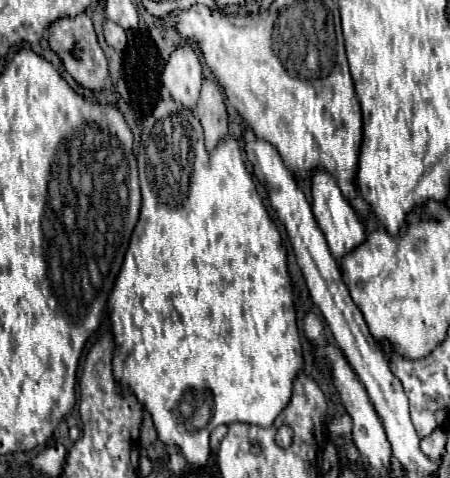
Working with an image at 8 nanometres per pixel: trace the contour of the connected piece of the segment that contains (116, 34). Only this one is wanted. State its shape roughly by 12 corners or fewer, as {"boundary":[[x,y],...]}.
{"boundary":[[103,21],[105,41],[123,51],[127,33],[113,21]]}

